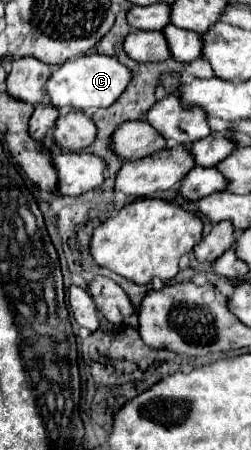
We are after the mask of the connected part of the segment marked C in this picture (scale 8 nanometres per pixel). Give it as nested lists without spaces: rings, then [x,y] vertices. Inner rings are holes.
[[[93,53],[79,59],[69,59],[59,65],[59,69],[51,73],[49,81],[45,83],[45,95],[49,97],[49,103],[55,109],[79,109],[83,113],[93,113],[101,107],[109,107],[111,103],[115,103],[127,87],[129,79],[131,71],[117,59]]]

